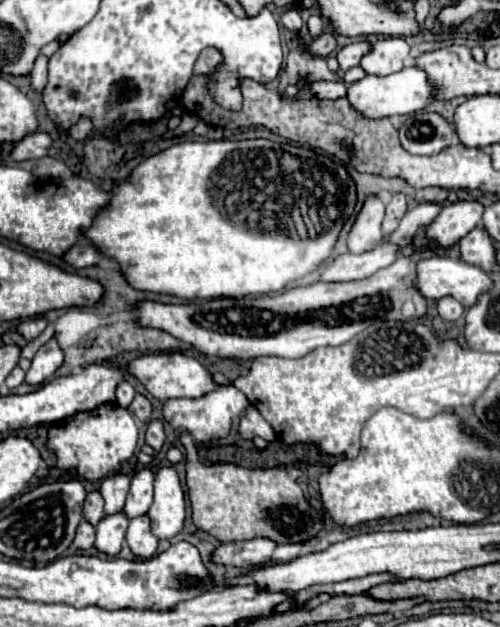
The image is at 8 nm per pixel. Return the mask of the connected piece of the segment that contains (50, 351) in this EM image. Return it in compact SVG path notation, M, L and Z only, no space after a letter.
M52 338L52 340L48 340L48 342L36 352L36 356L32 358L32 366L30 366L30 370L26 372L24 382L30 384L30 386L42 384L42 382L48 380L50 376L54 376L54 372L62 366L62 362L64 362L64 352L62 352L62 348L58 346L58 342Z

